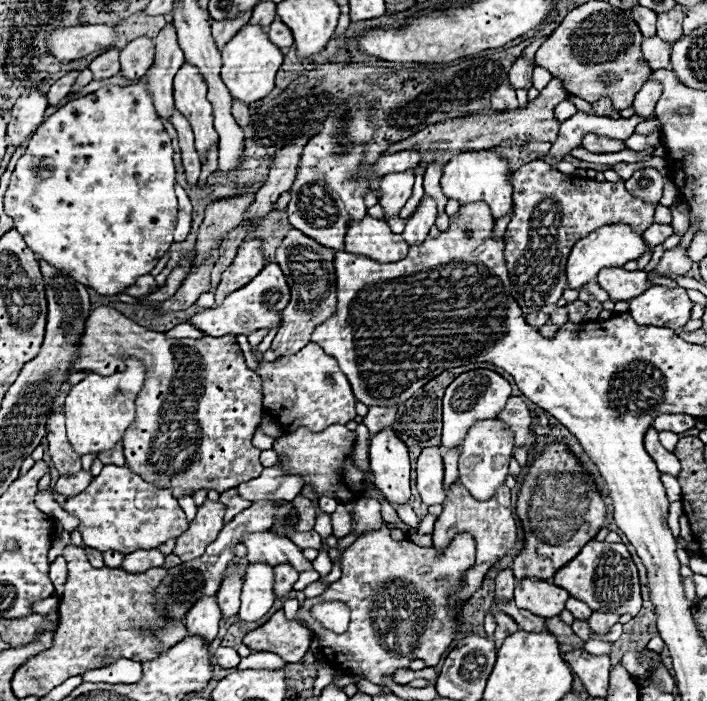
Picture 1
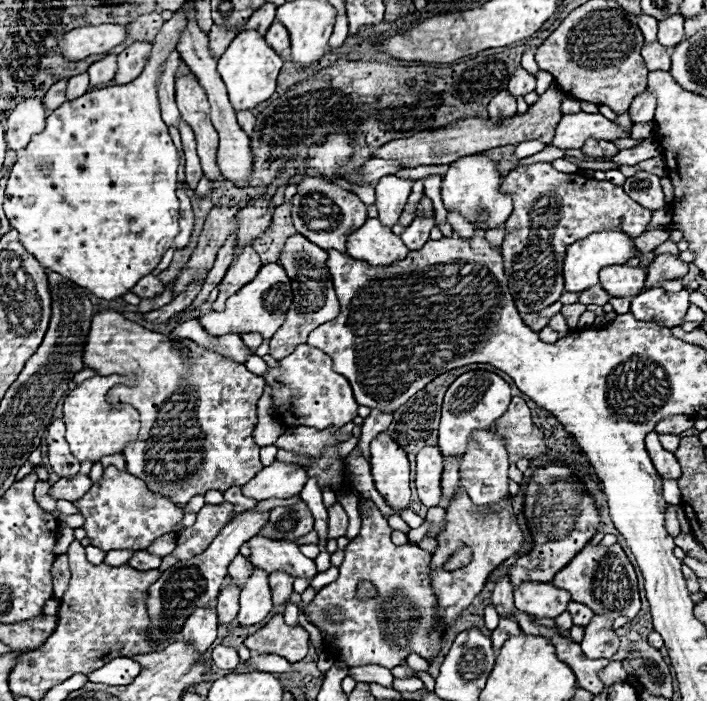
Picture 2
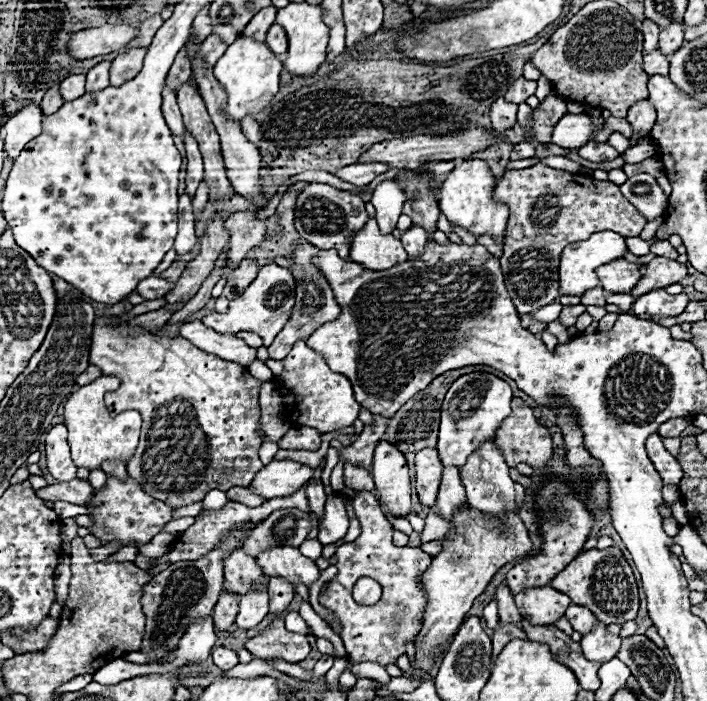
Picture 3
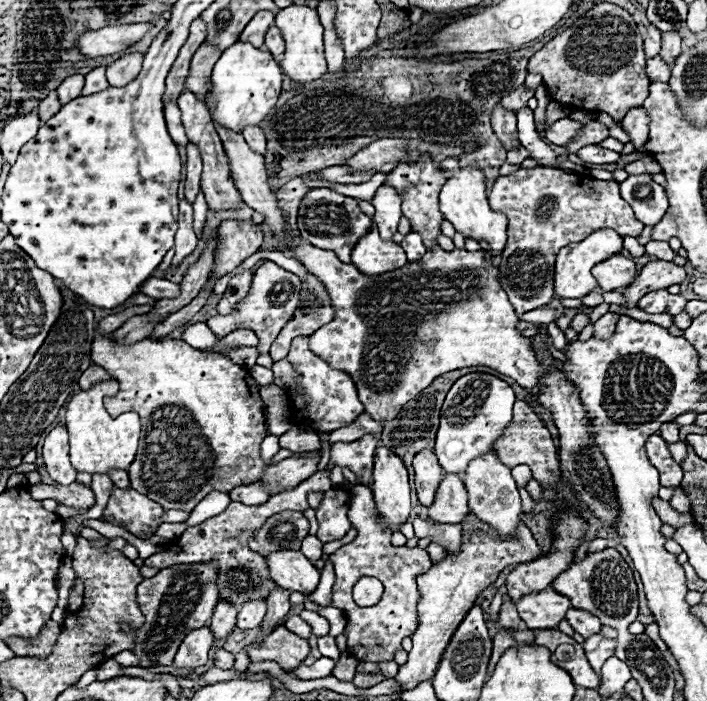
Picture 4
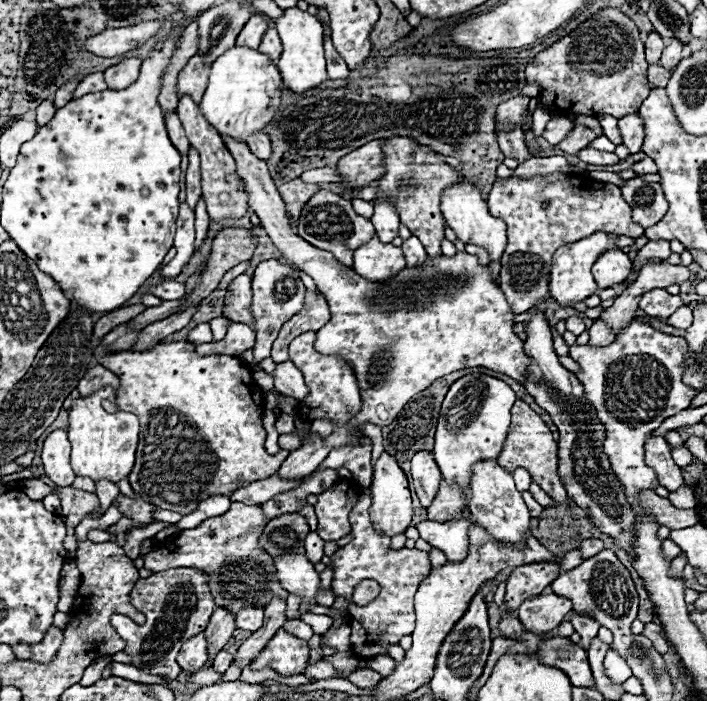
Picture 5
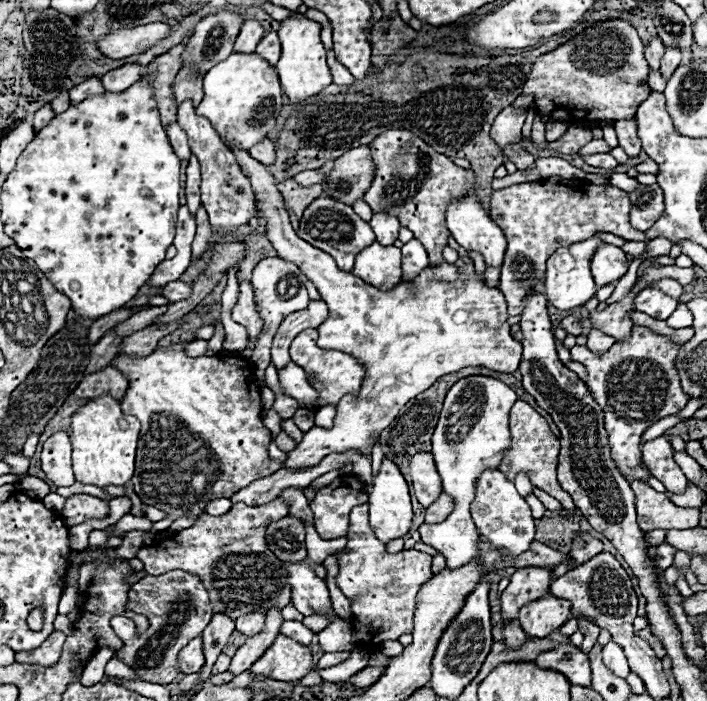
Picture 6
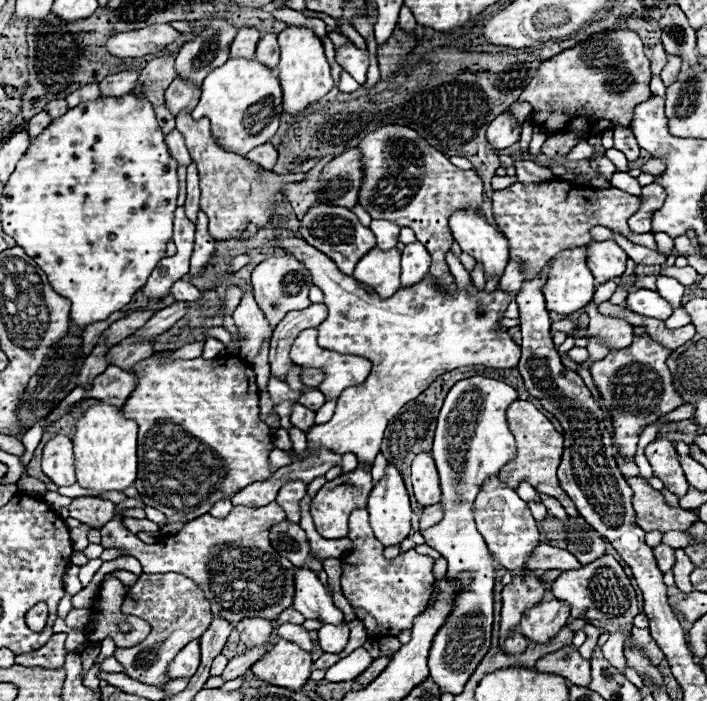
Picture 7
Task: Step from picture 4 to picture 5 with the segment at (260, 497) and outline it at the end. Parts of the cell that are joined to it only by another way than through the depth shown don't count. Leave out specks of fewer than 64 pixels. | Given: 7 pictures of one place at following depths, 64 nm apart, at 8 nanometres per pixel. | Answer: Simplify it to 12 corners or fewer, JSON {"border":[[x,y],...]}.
{"border":[[278,476],[256,480],[232,492],[230,500],[260,504],[300,480]]}

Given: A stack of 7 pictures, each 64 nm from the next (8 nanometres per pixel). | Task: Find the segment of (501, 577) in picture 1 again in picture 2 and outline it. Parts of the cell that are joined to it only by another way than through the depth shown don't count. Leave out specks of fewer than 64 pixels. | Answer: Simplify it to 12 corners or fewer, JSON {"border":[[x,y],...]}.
{"border":[[508,576],[498,578],[492,604],[508,612],[514,586]]}

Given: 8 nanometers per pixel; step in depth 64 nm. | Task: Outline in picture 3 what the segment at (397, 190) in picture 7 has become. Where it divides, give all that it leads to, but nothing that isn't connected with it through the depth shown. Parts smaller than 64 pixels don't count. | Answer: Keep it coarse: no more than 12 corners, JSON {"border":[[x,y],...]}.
{"border":[[416,170],[396,180],[406,190],[404,214],[428,236],[440,208],[428,188],[434,176]]}

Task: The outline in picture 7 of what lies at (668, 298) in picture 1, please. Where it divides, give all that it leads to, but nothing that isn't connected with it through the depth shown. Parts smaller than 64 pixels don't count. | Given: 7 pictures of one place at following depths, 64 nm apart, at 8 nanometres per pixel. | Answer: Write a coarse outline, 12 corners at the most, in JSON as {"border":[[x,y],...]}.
{"border":[[656,290],[630,292],[626,306],[636,314],[666,320],[672,314]]}

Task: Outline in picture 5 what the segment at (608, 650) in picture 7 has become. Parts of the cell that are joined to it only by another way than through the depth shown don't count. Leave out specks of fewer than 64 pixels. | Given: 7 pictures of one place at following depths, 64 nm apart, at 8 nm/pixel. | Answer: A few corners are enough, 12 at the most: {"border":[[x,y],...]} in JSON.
{"border":[[614,650],[606,654],[604,672],[612,684],[632,676],[626,660]]}

